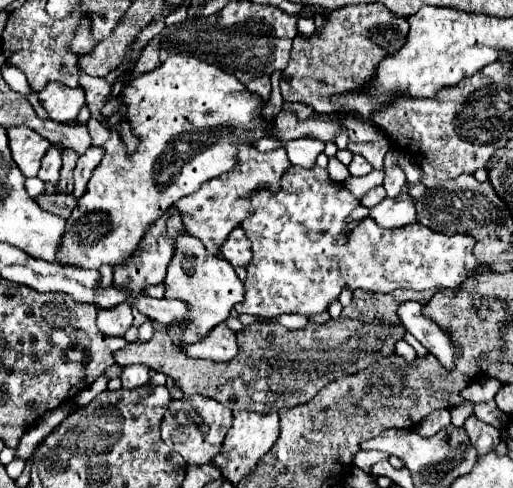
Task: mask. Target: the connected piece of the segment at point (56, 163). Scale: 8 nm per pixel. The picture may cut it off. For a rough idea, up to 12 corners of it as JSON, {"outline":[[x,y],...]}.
{"outline":[[60,148],[42,158],[38,178],[58,190]]}

